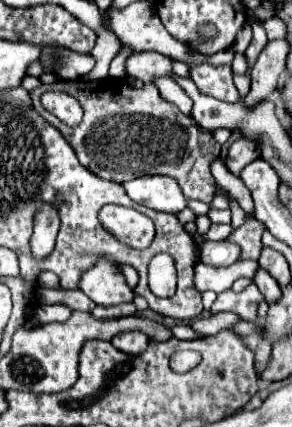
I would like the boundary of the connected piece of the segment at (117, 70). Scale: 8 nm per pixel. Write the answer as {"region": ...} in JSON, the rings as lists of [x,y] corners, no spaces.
{"region":[[[124,46],[122,50],[120,50],[120,54],[112,60],[112,70],[110,70],[110,76],[112,78],[124,78],[126,76],[126,72],[124,72],[124,62],[126,62],[126,58],[128,58],[128,54],[132,54],[134,50],[130,50],[128,46]]]}

